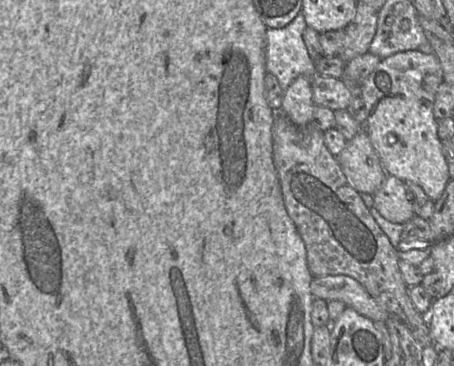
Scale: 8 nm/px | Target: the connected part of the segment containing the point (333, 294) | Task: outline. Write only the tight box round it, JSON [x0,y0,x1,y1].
[311,275,390,322]

